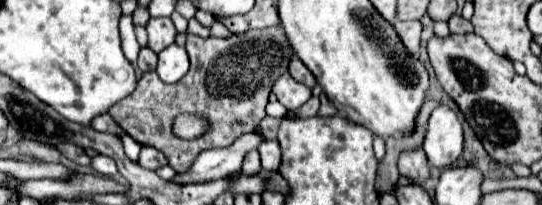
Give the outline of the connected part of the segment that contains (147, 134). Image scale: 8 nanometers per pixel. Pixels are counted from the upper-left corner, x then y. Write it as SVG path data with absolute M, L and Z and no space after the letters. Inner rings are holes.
M282 28L250 30L234 34L230 38L200 38L188 34L186 50L190 56L188 74L176 84L162 84L156 72L146 72L136 90L114 104L108 114L114 122L142 146L152 146L168 158L168 164L176 172L188 172L190 164L198 158L198 152L208 148L230 146L238 136L254 132L260 120L266 116L264 106L276 78L288 70L292 48ZM180 112L202 116L208 122L208 130L192 140L184 140L174 134L174 118Z

